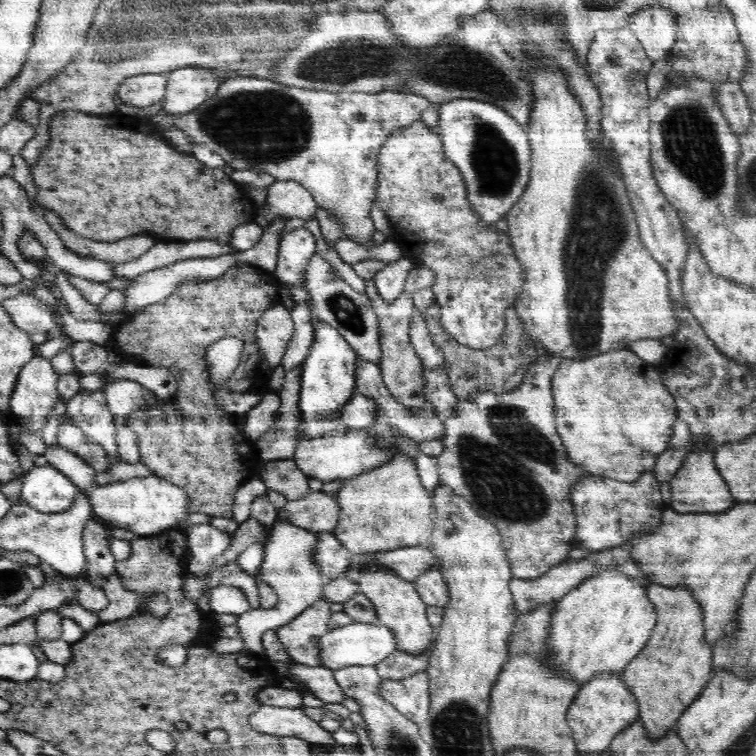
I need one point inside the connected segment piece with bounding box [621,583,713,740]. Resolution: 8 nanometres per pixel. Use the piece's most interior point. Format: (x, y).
(676, 664)

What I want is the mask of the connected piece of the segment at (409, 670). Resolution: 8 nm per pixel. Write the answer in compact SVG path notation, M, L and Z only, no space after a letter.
M432 642L430 650L422 652L422 654L407 654L406 652L395 651L380 662L374 668L378 672L378 676L382 680L404 680L410 678L418 672L426 672L429 666L429 658L432 655L436 642Z

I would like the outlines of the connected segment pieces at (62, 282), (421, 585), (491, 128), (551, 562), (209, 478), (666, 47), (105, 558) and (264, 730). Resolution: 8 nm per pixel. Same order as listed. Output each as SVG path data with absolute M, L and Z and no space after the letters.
M58 271L55 274L54 284L61 291L70 314L77 320L102 321L106 318L106 315L100 311L99 306L88 302L77 288L72 285L66 271Z
M432 567L413 580L415 589L420 598L430 606L446 606L449 603L450 593L441 569Z
M457 98L436 107L439 120L435 131L443 142L446 158L464 177L470 207L483 222L496 224L508 214L530 182L531 148L527 130L506 110L482 100Z
M540 357L528 367L520 386L517 386L514 390L502 394L496 394L490 391L478 391L465 399L458 399L456 414L451 415L443 421L446 434L444 434L444 438L442 438L441 441L442 445L444 445L444 450L437 456L438 474L441 483L454 489L454 492L458 494L459 497L465 498L482 518L485 518L498 529L498 533L500 533L502 537L502 544L508 562L510 563L510 568L513 572L513 577L519 579L535 579L541 577L547 570L550 570L550 568L556 566L559 562L569 558L568 551L576 548L573 538L577 529L576 517L575 514L573 514L569 490L573 488L573 484L578 479L593 475L582 470L566 457L562 439L557 433L552 378L562 361L560 357Z
M236 264L216 279L184 282L165 300L150 304L121 321L106 344L106 348L115 346L120 357L136 364L169 369L177 380L174 397L168 401L156 398L154 408L142 406L130 412L126 425L137 436L140 462L150 469L151 474L175 484L186 493L190 513L200 512L232 519L236 491L249 478L253 478L262 465L253 444L248 442L246 434L238 428L238 424L234 424L237 416L224 412L215 404L213 386L207 378L204 355L209 344L226 336L236 337L242 340L244 351L234 374L226 382L228 389L244 393L264 383L265 377L258 368L261 354L254 340L257 320L265 310L274 307L283 298L281 286L276 286L276 282L272 282L272 276L266 276L268 273L270 272L252 264Z
M665 1L638 9L629 26L652 62L663 59L676 42L676 21Z
M92 517L83 532L83 545L86 555L86 566L82 577L93 586L104 591L104 582L115 572L114 556L112 555L107 538L107 528L98 518Z
M264 704L250 716L249 725L262 734L298 737L329 751L338 748L333 734L306 716L303 708L279 708Z

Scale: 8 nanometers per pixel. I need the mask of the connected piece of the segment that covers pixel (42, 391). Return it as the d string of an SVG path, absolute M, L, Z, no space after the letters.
M34 355L21 369L12 393L9 414L15 418L17 426L30 430L39 430L48 422L48 414L54 410L54 404L59 401L57 382L59 376L54 371L51 359Z

